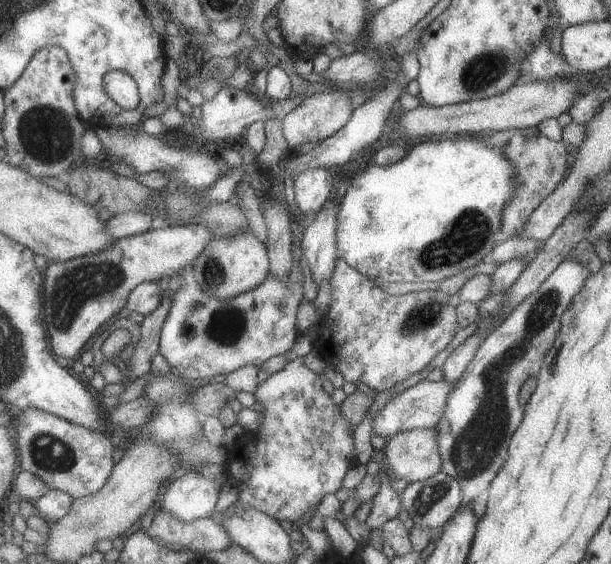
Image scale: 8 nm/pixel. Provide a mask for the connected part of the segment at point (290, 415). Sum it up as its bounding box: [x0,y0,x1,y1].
[229,357,353,523]

